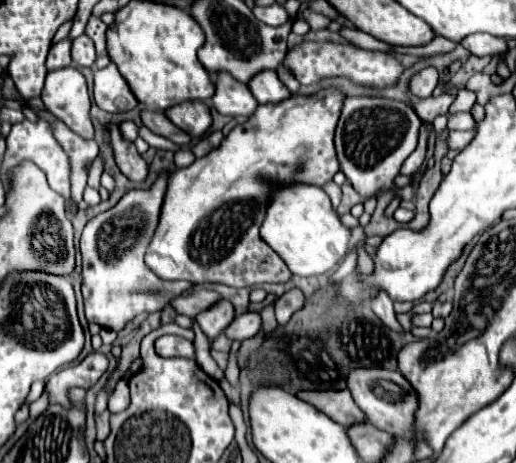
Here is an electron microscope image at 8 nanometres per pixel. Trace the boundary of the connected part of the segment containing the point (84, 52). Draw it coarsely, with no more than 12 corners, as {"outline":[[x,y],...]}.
{"outline":[[88,35],[72,41],[72,63],[92,67],[94,43]]}

